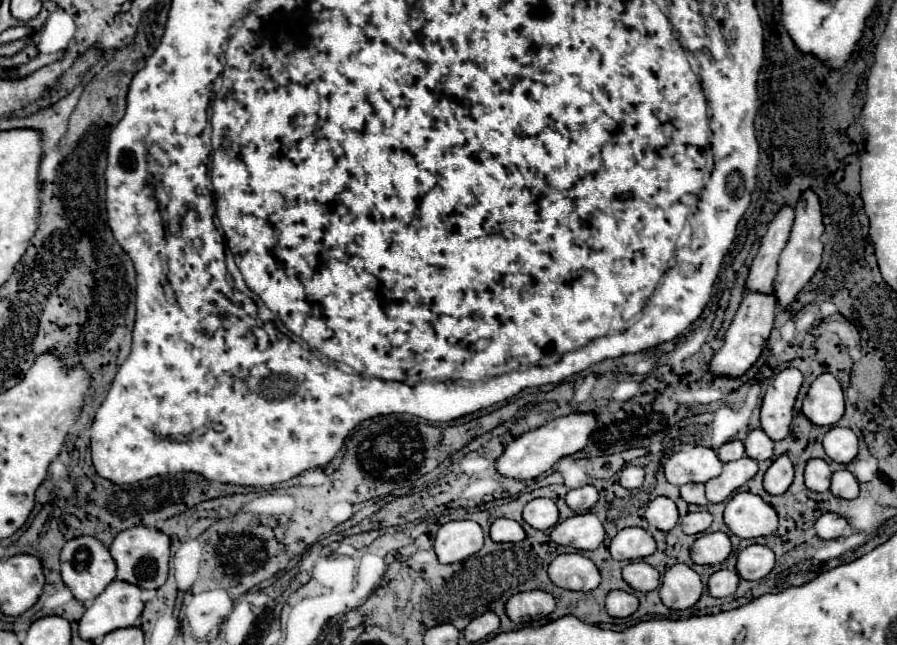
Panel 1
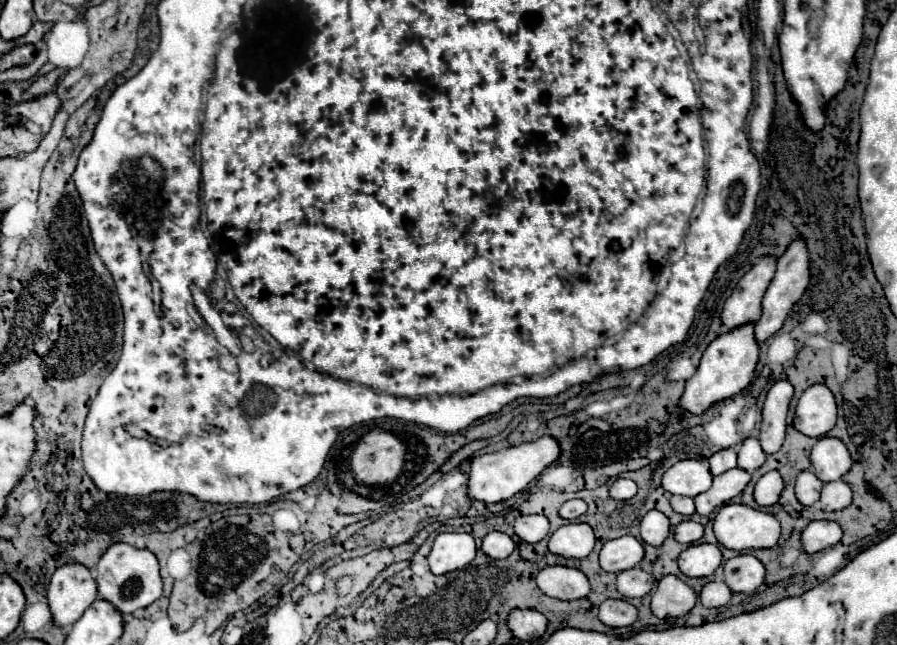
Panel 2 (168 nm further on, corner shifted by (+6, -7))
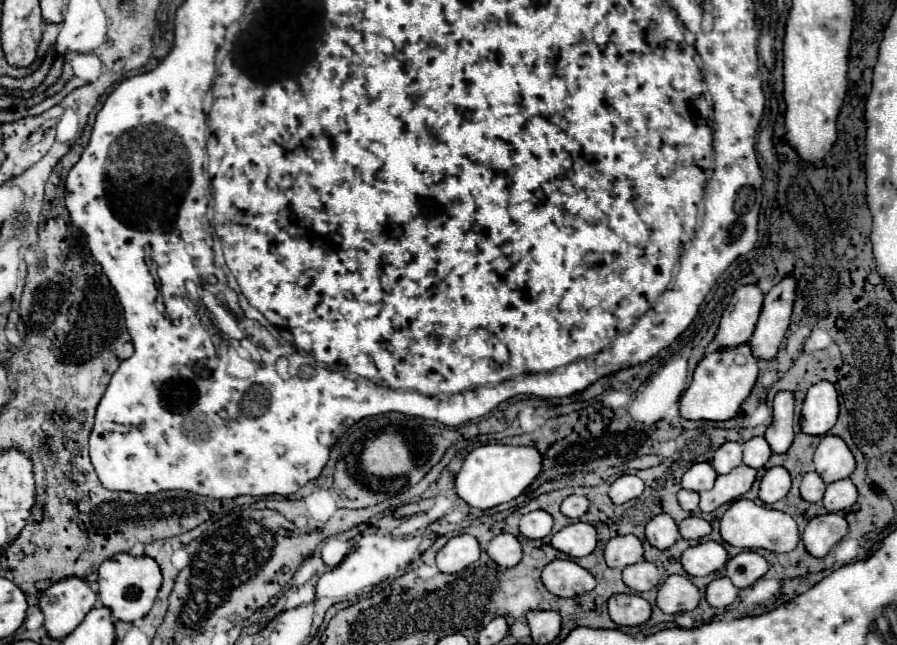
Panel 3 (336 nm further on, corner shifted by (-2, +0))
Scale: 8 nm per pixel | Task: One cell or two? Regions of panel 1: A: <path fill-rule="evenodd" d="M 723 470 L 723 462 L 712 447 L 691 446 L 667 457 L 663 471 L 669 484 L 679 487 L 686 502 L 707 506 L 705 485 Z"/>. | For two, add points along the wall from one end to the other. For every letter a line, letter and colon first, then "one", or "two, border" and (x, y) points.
A: two, border (705, 484), (690, 482), (678, 486)

